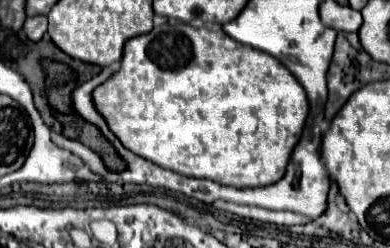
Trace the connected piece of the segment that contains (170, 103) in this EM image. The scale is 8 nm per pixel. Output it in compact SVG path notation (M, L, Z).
M166 22L152 32L126 42L122 68L92 92L94 104L120 142L172 172L208 178L218 184L252 188L270 186L284 178L292 148L308 118L308 96L280 60L232 40L226 32Z

